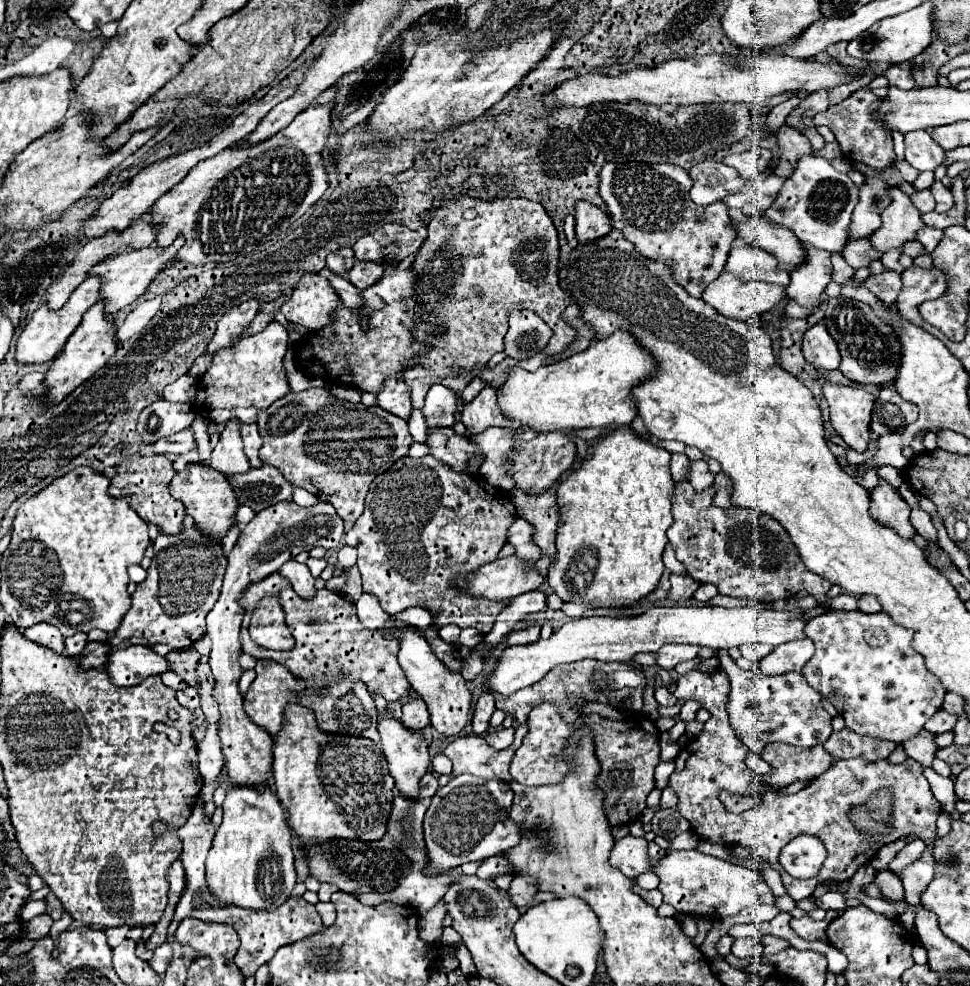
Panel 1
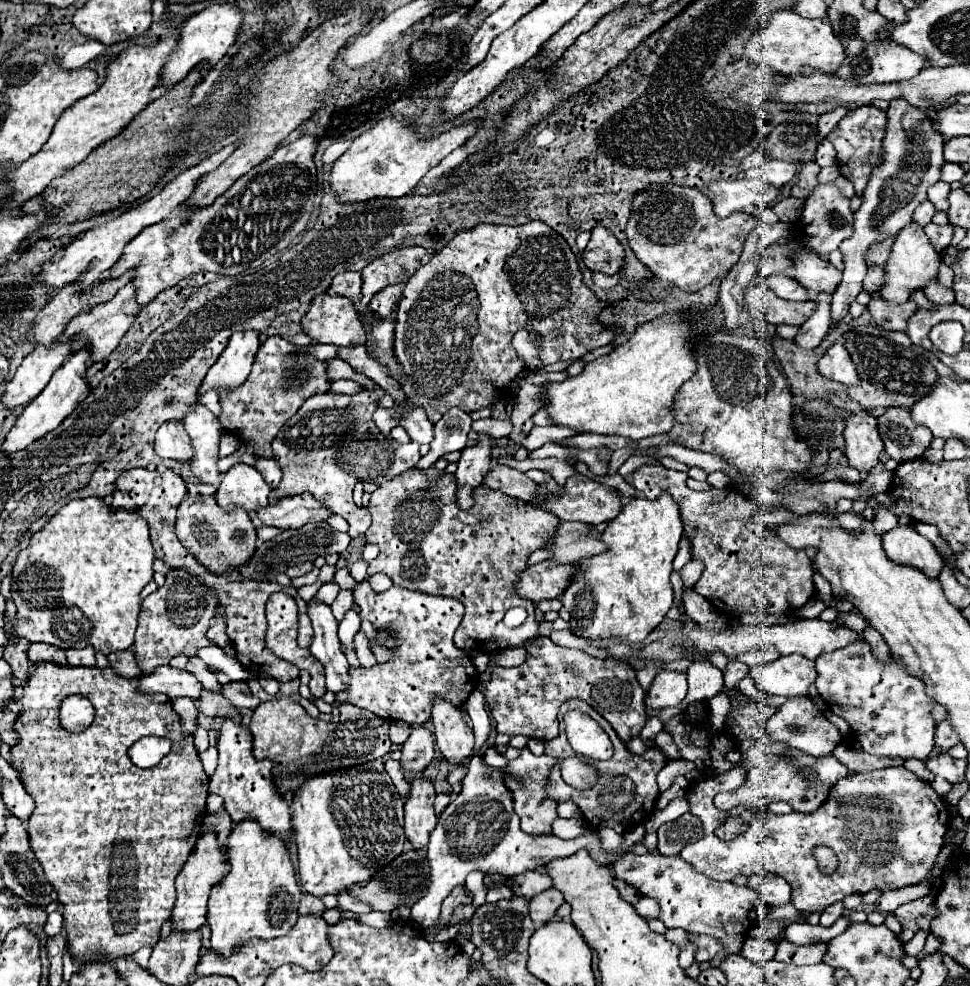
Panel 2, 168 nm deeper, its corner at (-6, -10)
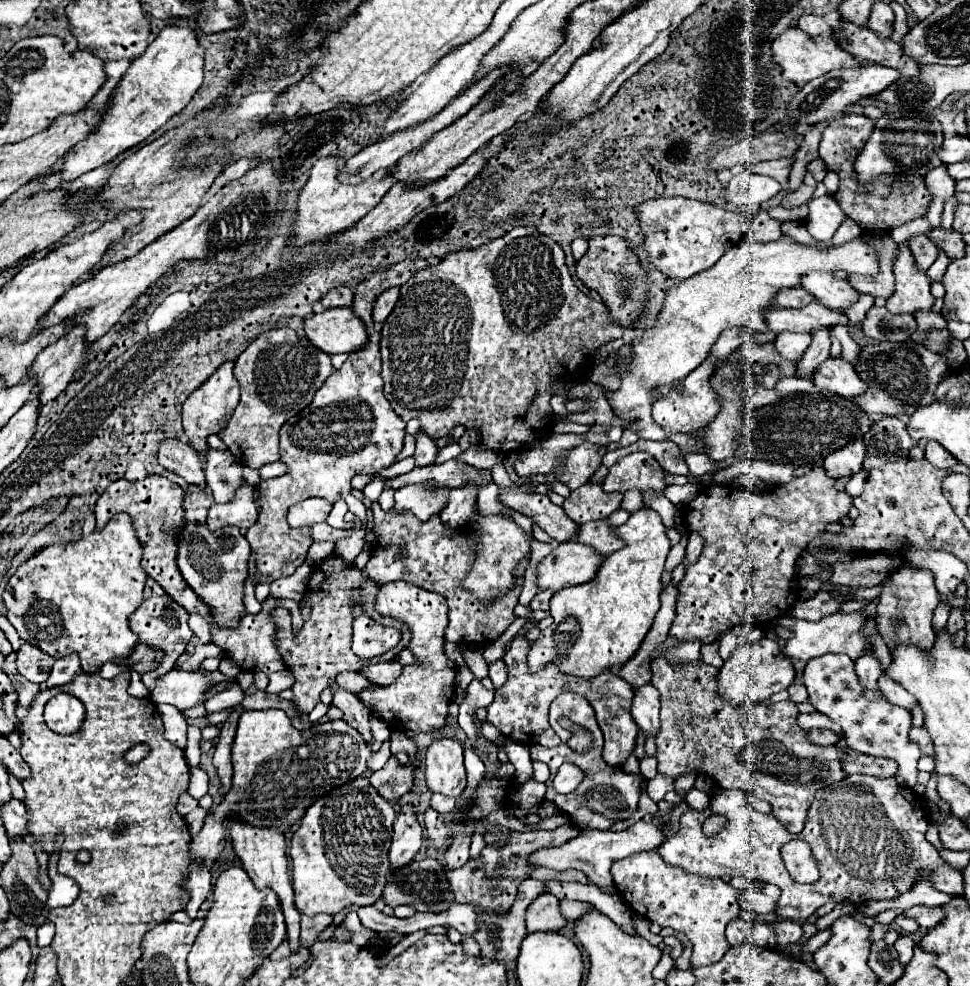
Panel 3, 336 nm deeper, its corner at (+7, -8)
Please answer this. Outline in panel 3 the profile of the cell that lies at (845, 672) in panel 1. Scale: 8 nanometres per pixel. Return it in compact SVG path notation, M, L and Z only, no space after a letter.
M822 655L810 659L804 669L804 683L808 687L810 703L816 711L824 713L830 721L842 727L846 745L856 753L874 755L894 759L898 763L898 783L902 787L912 789L916 785L918 769L916 763L920 759L918 745L910 743L908 731L912 727L912 717L904 707L890 705L880 691L868 691L858 683L854 661L846 655Z

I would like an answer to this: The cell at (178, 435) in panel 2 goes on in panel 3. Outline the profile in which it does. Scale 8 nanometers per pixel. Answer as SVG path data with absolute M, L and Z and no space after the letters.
M166 439L160 443L158 461L164 469L180 475L190 485L198 485L200 489L206 489L206 477L202 469L202 461L194 449L190 449L188 443L180 439Z

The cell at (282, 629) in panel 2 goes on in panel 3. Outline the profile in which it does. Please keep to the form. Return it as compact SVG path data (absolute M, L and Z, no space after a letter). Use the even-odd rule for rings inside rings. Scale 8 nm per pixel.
M330 555L326 559L322 559L320 563L314 565L312 571L312 587L316 587L316 591L322 591L322 603L316 603L316 613L312 615L310 621L310 631L300 633L304 637L296 637L292 633L292 625L290 625L290 615L284 609L274 611L274 619L276 619L276 627L278 627L278 651L284 659L286 669L294 675L294 685L292 685L292 703L300 713L310 713L318 703L320 703L320 693L334 683L336 675L340 671L362 671L362 667L370 665L370 663L380 663L380 661L394 661L398 657L398 653L402 649L408 647L410 643L410 629L406 625L402 625L402 639L400 643L388 651L386 655L378 657L378 659L360 659L352 653L352 613L350 607L346 607L349 603L349 596L352 589L361 586L364 582L362 572L353 564L346 563L340 555ZM320 625L330 625L328 629L320 627ZM304 639L304 641L302 641Z

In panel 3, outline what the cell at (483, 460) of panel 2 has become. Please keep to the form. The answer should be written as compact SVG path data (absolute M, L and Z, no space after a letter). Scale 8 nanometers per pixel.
M466 485L462 489L452 489L450 491L450 503L446 509L442 509L440 519L444 521L446 527L464 527L474 515L474 505L476 505L476 485Z

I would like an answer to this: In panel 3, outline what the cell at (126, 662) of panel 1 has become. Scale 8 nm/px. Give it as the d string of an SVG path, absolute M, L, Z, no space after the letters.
M172 669L170 673L166 673L156 681L156 689L150 693L150 699L154 703L168 703L184 711L204 703L206 693L214 685L216 683L210 681L206 675L202 675L200 671L186 673L186 671Z

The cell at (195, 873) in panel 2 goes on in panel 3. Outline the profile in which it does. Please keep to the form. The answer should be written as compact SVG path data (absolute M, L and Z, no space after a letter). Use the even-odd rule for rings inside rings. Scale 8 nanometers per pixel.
M282 709L244 711L238 721L236 739L232 743L234 785L222 803L208 811L202 831L192 839L190 877L186 889L190 901L186 913L196 919L200 905L208 899L212 889L210 869L226 845L226 817L242 817L254 827L268 827L286 831L302 819L302 813L314 805L316 797L328 795L334 787L350 783L366 769L372 749L362 741L362 735L342 719L316 723L308 731L296 731L290 717ZM198 857L206 863L198 867Z

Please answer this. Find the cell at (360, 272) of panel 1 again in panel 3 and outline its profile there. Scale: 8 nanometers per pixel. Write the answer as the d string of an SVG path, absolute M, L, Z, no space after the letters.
M392 287L392 289L388 289L386 293L382 293L378 297L378 301L374 305L374 311L372 311L374 321L380 321L380 323L386 321L386 317L390 315L390 311L394 309L394 305L398 301L398 293L400 293L400 289L398 287Z

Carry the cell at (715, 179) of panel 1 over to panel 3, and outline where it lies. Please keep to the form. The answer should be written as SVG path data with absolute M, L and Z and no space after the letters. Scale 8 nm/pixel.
M744 170L730 180L726 197L736 206L760 205L772 199L780 189L782 185L778 181Z

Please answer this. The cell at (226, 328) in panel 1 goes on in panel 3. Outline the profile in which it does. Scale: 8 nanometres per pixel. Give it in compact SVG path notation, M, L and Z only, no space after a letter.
M232 361L224 363L200 389L196 389L186 401L184 401L184 409L182 409L182 423L184 423L184 433L188 437L188 443L192 449L196 449L196 453L200 453L200 459L206 461L206 453L208 453L208 437L214 433L220 433L230 415L234 413L236 405L238 405L238 397L240 397L240 389L238 389L238 381L232 375Z

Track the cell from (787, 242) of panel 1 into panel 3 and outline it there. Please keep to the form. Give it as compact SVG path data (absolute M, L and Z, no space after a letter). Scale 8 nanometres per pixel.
M814 271L802 277L802 287L816 297L824 307L844 311L858 301L858 291L848 285L846 279L838 279L834 273Z

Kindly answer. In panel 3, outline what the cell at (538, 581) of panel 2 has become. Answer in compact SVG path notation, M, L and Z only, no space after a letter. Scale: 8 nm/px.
M578 541L558 545L538 567L538 589L558 591L596 577L604 557Z

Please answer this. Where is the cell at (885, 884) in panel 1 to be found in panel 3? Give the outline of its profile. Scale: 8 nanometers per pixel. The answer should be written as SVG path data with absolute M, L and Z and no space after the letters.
M918 905L918 907L910 907L904 911L908 917L916 919L920 923L920 927L924 929L932 929L934 925L940 925L942 923L942 909L940 907L924 907L924 905Z

